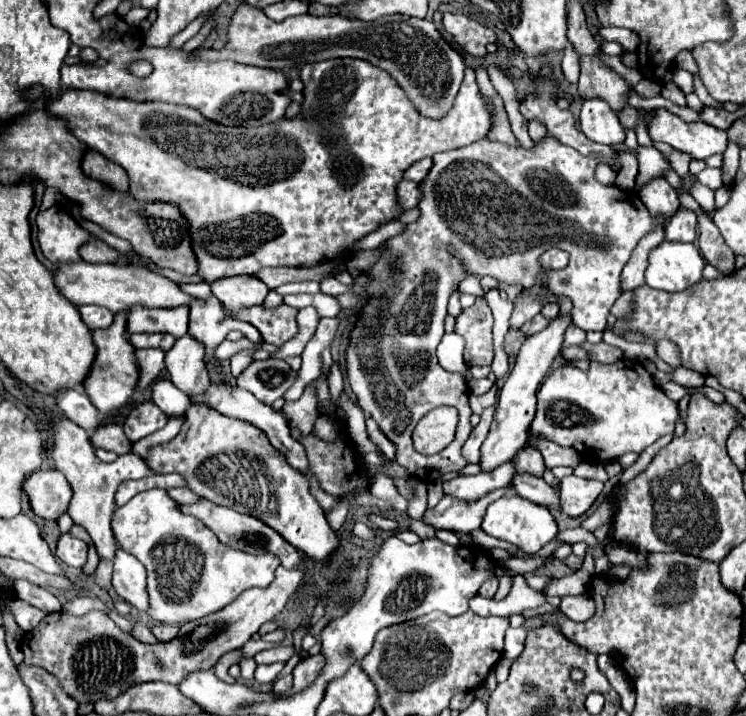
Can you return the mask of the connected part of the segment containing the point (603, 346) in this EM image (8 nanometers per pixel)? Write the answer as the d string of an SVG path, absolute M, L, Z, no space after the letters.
M585 341L581 346L589 352L591 361L597 361L603 364L612 364L623 358L622 350L604 342L590 344Z

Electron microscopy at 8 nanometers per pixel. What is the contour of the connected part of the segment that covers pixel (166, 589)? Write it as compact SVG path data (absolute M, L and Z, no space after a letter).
M146 490L114 512L114 536L122 550L138 558L148 572L148 616L164 624L182 624L218 612L248 588L266 588L278 568L276 554L248 554L222 544L198 518L182 514L164 490Z

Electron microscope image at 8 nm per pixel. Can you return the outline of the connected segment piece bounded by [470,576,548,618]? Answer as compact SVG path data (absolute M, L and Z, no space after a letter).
M514 576L514 584L510 594L502 602L474 598L470 600L470 610L478 616L504 616L510 618L512 614L524 614L524 610L540 608L546 604L546 594L538 592L528 586L524 576Z

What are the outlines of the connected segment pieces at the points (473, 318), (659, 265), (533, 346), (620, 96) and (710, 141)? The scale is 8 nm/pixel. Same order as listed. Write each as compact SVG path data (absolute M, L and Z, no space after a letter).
M476 298L474 306L462 310L462 314L456 318L456 334L460 334L466 340L466 362L478 366L488 366L492 362L492 312L484 298Z
M664 240L648 256L646 284L664 292L680 292L702 278L704 258L686 242Z
M572 314L554 318L544 330L532 334L526 338L526 342L520 348L520 354L516 356L516 366L510 372L506 384L498 392L498 404L494 412L492 426L488 430L488 436L480 448L480 468L482 472L492 472L498 466L512 460L512 456L528 442L528 428L536 412L536 390L542 384L544 376L548 374L554 358L558 356L562 344L564 344L564 332L572 324Z
M584 58L580 62L580 80L578 80L578 96L582 100L600 98L604 100L614 114L620 114L628 106L630 84L618 74L610 72L598 58Z
M656 108L652 114L654 116L648 122L648 134L652 142L666 142L674 150L686 152L698 160L706 160L708 156L726 150L726 130L718 130L704 122L686 124L676 114L664 108Z

